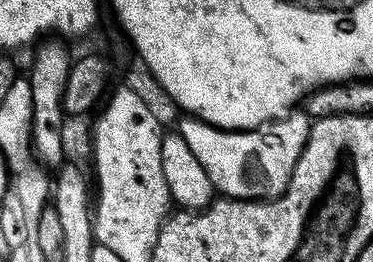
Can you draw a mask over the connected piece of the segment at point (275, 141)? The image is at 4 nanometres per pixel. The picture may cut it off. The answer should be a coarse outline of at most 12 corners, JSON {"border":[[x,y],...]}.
{"border":[[180,117],[177,133],[224,198],[285,192],[313,119],[258,130]]}

